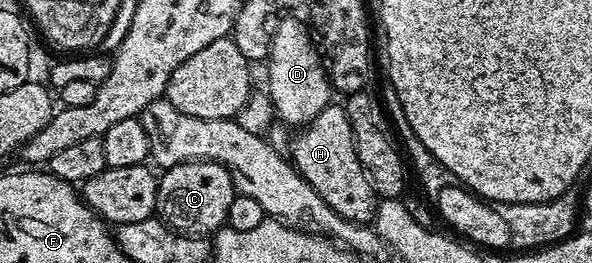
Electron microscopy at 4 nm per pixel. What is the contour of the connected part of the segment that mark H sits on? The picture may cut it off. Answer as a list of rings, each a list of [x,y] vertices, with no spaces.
[[[331,103],[320,112],[314,120],[299,130],[296,142],[292,145],[291,164],[322,195],[322,199],[342,219],[358,221],[361,223],[371,222],[376,213],[378,198],[372,180],[362,167],[362,163],[356,154],[356,144],[352,138],[352,128],[348,122],[348,116],[343,104]]]

